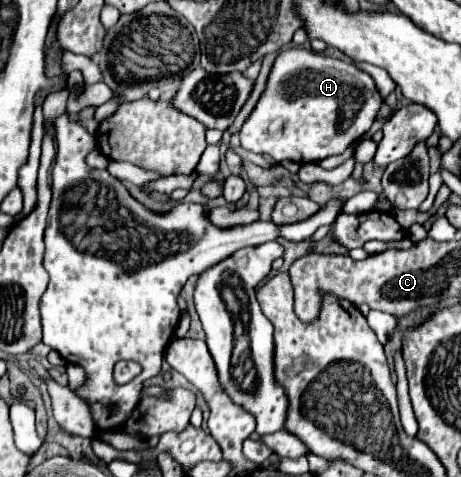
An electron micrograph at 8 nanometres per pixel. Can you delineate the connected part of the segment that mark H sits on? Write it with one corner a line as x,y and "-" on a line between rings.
292,47
278,55
268,87
240,131
240,143
244,149
270,155
278,163
312,163
344,153
372,127
376,113
378,91
368,73
354,63

